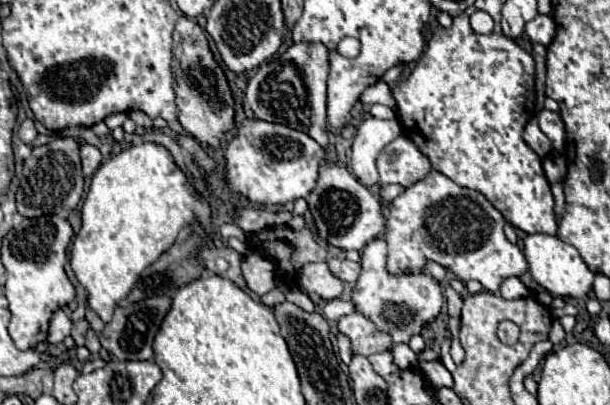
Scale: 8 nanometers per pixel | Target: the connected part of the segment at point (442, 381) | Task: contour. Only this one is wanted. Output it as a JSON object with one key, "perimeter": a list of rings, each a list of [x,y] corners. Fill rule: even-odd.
{"perimeter":[[[437,359],[437,361],[427,361],[427,363],[419,363],[417,369],[419,369],[419,373],[421,373],[429,383],[433,383],[433,385],[439,387],[439,389],[453,385],[453,377],[451,377],[451,373],[447,371],[447,367],[443,365],[441,359]]]}

